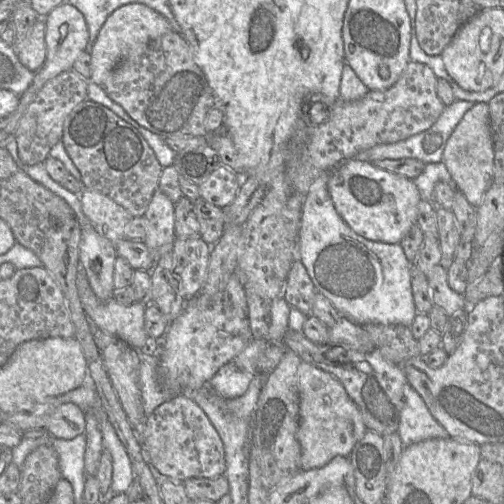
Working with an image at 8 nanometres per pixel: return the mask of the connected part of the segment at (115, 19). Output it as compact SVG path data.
M130 3L112 12L95 40L90 53L91 76L89 82L101 85L110 72L123 60L140 56L150 43L166 32L172 30L168 20L152 8L141 3Z

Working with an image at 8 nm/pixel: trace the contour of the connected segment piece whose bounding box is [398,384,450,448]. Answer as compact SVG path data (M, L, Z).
M410 384L404 387L404 397L405 404L398 427L404 448L427 439L450 437L444 427L432 416L420 394Z

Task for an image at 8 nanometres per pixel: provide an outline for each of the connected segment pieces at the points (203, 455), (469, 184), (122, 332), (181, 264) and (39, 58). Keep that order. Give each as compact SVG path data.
M178 394L147 416L141 431L146 461L161 476L184 482L191 478L215 478L226 470L223 442L205 412L189 394Z
M475 103L464 114L447 141L442 162L456 183L457 190L464 194L471 205L479 207L486 191L493 183L494 174L494 145L488 103Z
M80 269L76 286L82 307L89 321L97 328L116 336L135 349L147 341L144 315L147 304L142 301L122 305L111 298L100 300L92 290L86 274Z
M200 236L174 241L174 273L186 302L200 293L206 281L211 248Z
M38 18L28 36L17 46L15 53L28 70L36 73L46 60L45 20Z

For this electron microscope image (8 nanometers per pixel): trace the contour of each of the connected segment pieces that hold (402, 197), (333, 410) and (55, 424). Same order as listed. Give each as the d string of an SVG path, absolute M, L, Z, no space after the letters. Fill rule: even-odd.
M351 158L335 166L328 181L332 202L342 219L360 236L388 244L400 243L410 228L417 223L418 204L422 197L413 180L378 168L372 162Z
M306 361L298 367L300 413L297 439L301 447L301 468L321 468L336 456L349 457L367 431L362 414L341 382Z
M74 403L60 405L52 414L46 430L56 438L71 440L85 433L86 413Z

